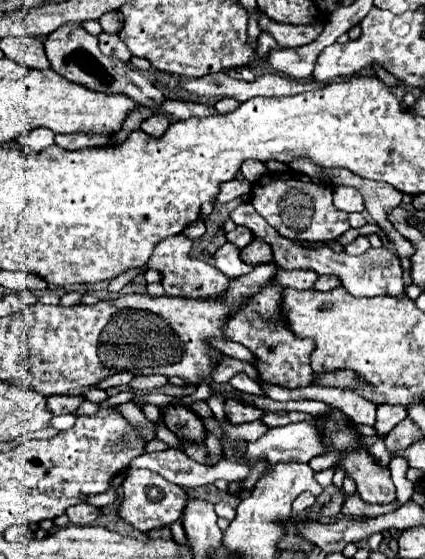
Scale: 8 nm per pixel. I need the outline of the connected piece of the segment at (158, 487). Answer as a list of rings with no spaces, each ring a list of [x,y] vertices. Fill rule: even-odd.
[[[132,468],[132,470],[128,470],[128,474],[124,478],[124,500],[118,508],[118,514],[132,528],[136,528],[140,532],[150,532],[150,530],[164,528],[164,526],[178,522],[182,516],[184,504],[186,504],[186,494],[178,484],[168,482],[166,478],[162,478],[156,472]]]

